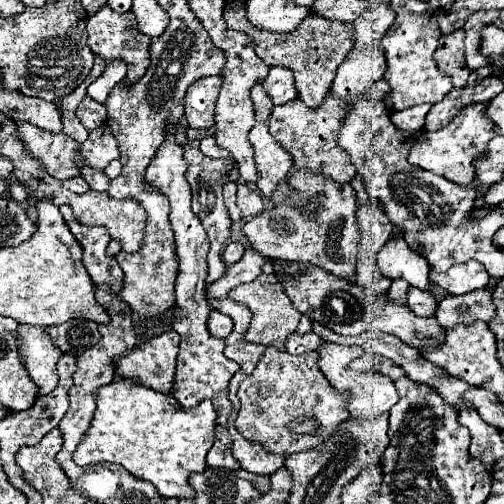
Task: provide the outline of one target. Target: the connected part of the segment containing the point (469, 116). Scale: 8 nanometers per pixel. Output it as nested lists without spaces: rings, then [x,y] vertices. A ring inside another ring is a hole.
[[[473,103],[449,123],[449,127],[443,127],[439,131],[423,131],[421,139],[413,145],[413,151],[409,153],[409,163],[419,165],[421,169],[433,171],[437,175],[445,175],[449,181],[457,185],[469,185],[475,179],[475,167],[473,161],[481,159],[487,155],[487,143],[495,137],[495,125],[493,121],[485,115],[487,103]]]

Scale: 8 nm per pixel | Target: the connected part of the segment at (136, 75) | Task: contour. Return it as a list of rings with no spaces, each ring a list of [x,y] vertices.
[[[103,7],[97,15],[91,15],[87,19],[87,43],[89,49],[93,51],[93,55],[99,55],[105,63],[113,63],[113,61],[123,61],[127,63],[127,75],[125,75],[125,85],[133,85],[137,83],[143,75],[145,69],[149,67],[149,43],[151,37],[141,35],[137,31],[137,27],[133,27],[133,13],[115,13],[109,7]]]

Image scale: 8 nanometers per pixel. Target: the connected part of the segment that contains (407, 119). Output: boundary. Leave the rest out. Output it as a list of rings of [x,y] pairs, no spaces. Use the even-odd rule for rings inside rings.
[[[427,103],[415,105],[413,109],[407,109],[407,111],[395,111],[391,115],[391,119],[401,131],[417,131],[417,129],[423,129],[423,119],[429,109],[431,109],[431,105],[427,105]]]

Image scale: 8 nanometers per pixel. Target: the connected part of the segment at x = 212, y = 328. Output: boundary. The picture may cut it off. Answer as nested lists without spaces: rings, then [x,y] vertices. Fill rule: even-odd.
[[[214,309],[209,315],[207,326],[211,335],[217,335],[217,337],[227,337],[233,331],[232,319],[228,315]]]

